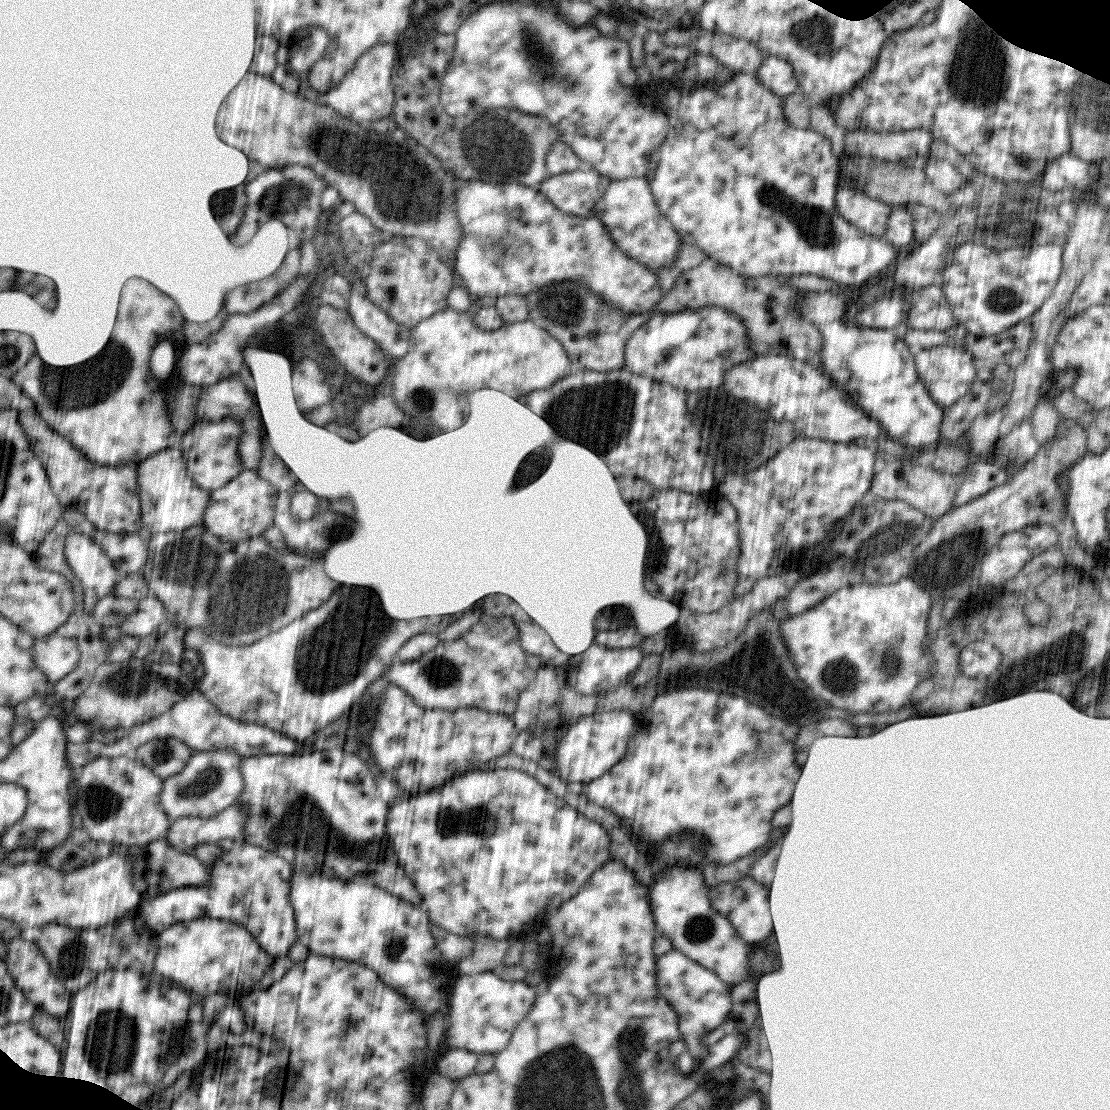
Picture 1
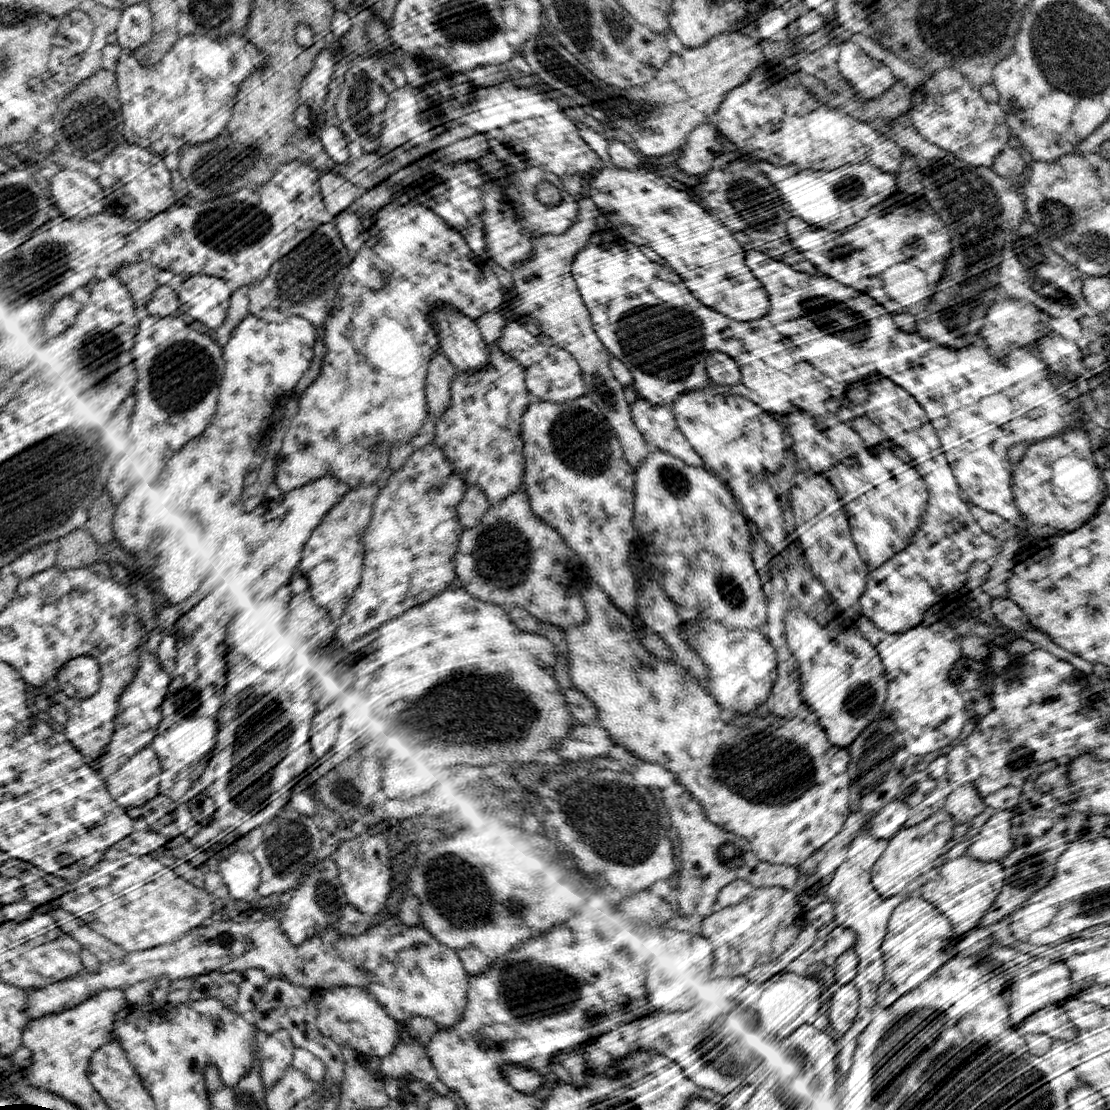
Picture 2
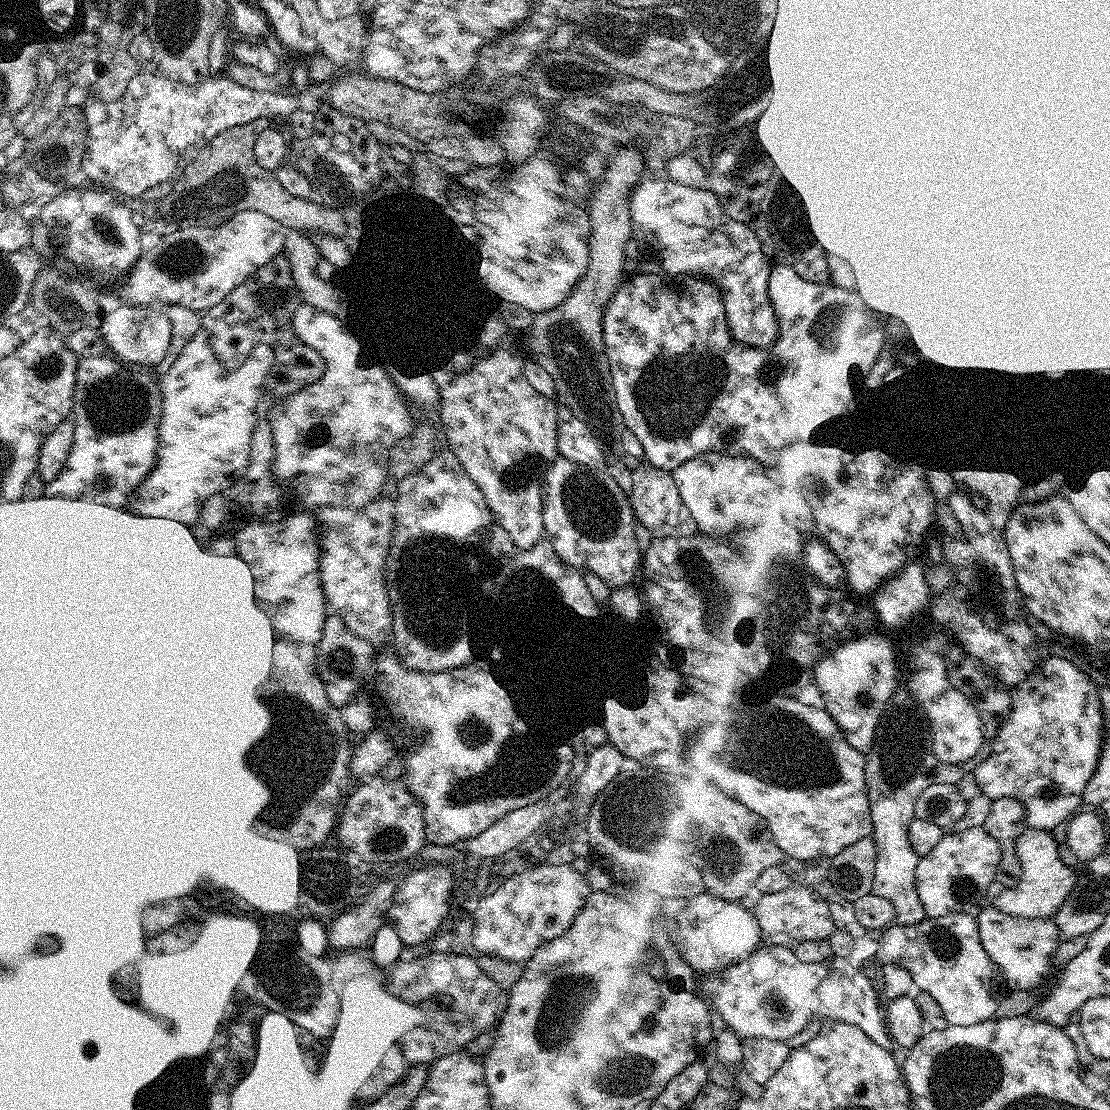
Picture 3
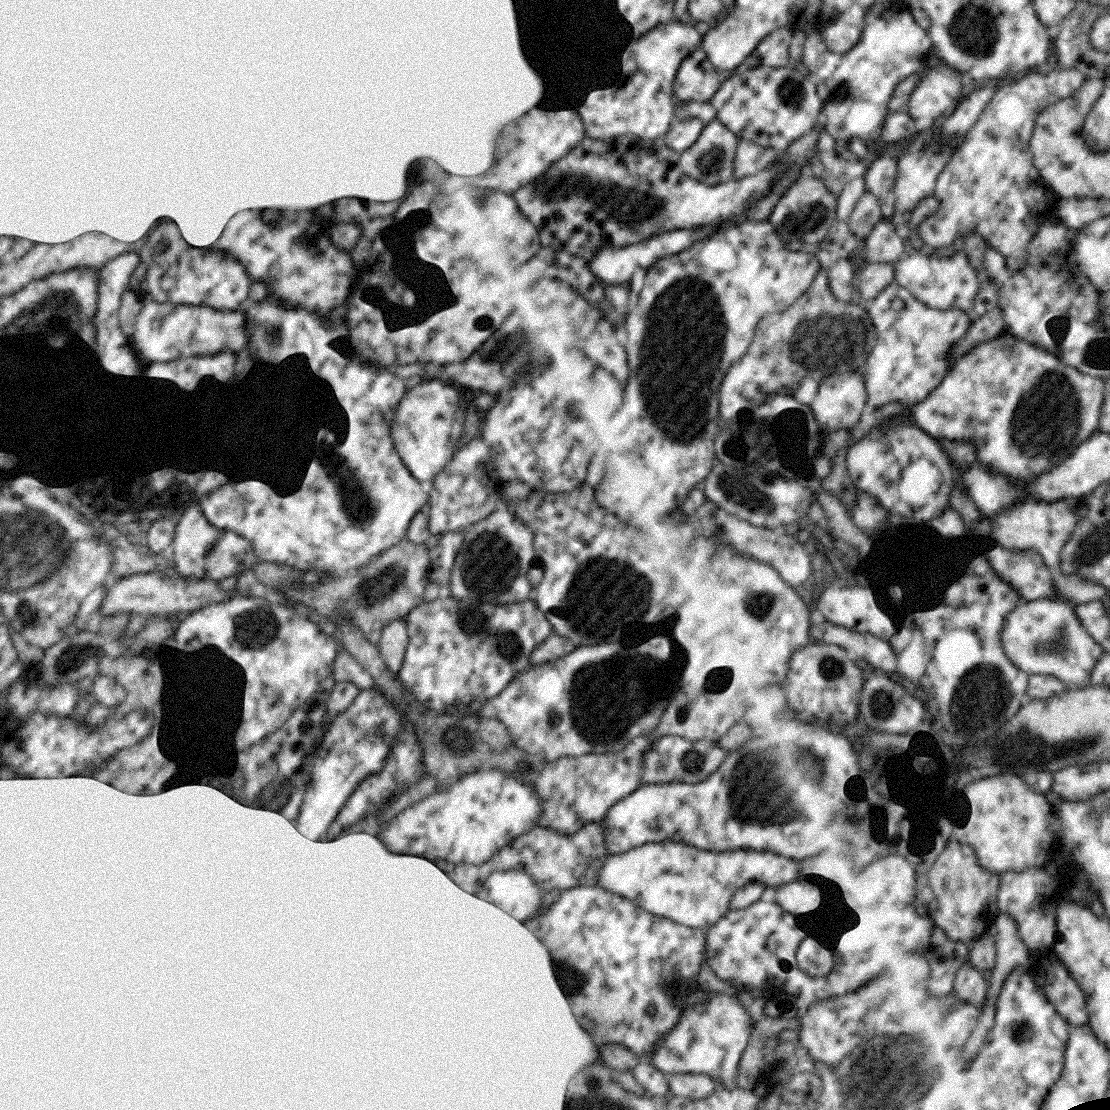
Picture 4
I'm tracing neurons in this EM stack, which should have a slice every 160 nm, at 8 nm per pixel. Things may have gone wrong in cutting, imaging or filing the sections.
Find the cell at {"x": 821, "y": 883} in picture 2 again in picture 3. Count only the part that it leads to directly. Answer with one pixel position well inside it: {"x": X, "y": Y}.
{"x": 852, "y": 871}

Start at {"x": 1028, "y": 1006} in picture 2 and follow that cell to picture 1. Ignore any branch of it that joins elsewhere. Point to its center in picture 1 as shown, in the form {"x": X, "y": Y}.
{"x": 33, "y": 895}

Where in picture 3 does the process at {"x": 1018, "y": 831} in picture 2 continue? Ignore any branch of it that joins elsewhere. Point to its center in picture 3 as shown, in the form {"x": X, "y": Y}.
{"x": 1103, "y": 883}

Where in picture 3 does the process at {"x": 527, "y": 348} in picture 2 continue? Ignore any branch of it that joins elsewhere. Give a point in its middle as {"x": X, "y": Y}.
{"x": 578, "y": 444}

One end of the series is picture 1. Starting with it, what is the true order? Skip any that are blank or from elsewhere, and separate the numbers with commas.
1, 4, 3, 2

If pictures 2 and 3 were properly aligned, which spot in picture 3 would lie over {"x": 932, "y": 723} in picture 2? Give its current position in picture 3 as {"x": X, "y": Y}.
{"x": 954, "y": 739}

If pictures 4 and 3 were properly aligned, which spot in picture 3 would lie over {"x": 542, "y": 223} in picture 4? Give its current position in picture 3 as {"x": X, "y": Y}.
{"x": 904, "y": 616}

